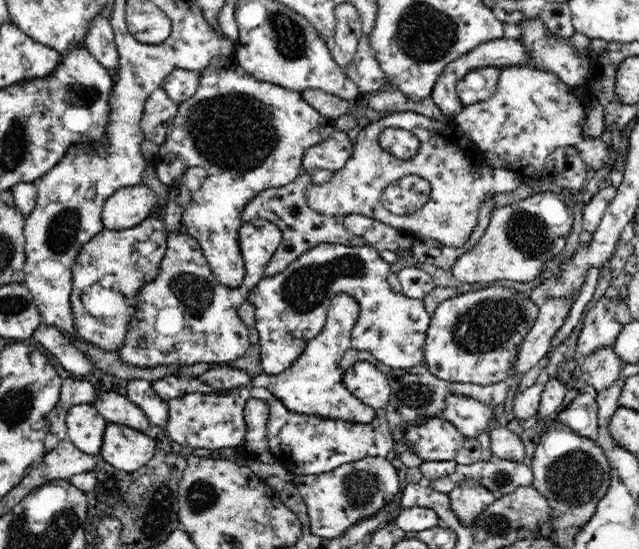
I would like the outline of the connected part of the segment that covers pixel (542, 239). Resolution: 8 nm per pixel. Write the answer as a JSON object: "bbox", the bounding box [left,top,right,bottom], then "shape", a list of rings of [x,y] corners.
{"bbox":[450,189,573,282],"shape":[[[555,189],[534,194],[503,207],[495,208],[483,236],[472,242],[450,268],[457,280],[494,282],[515,280],[531,282],[539,278],[543,264],[561,253],[573,226],[573,203]]]}

